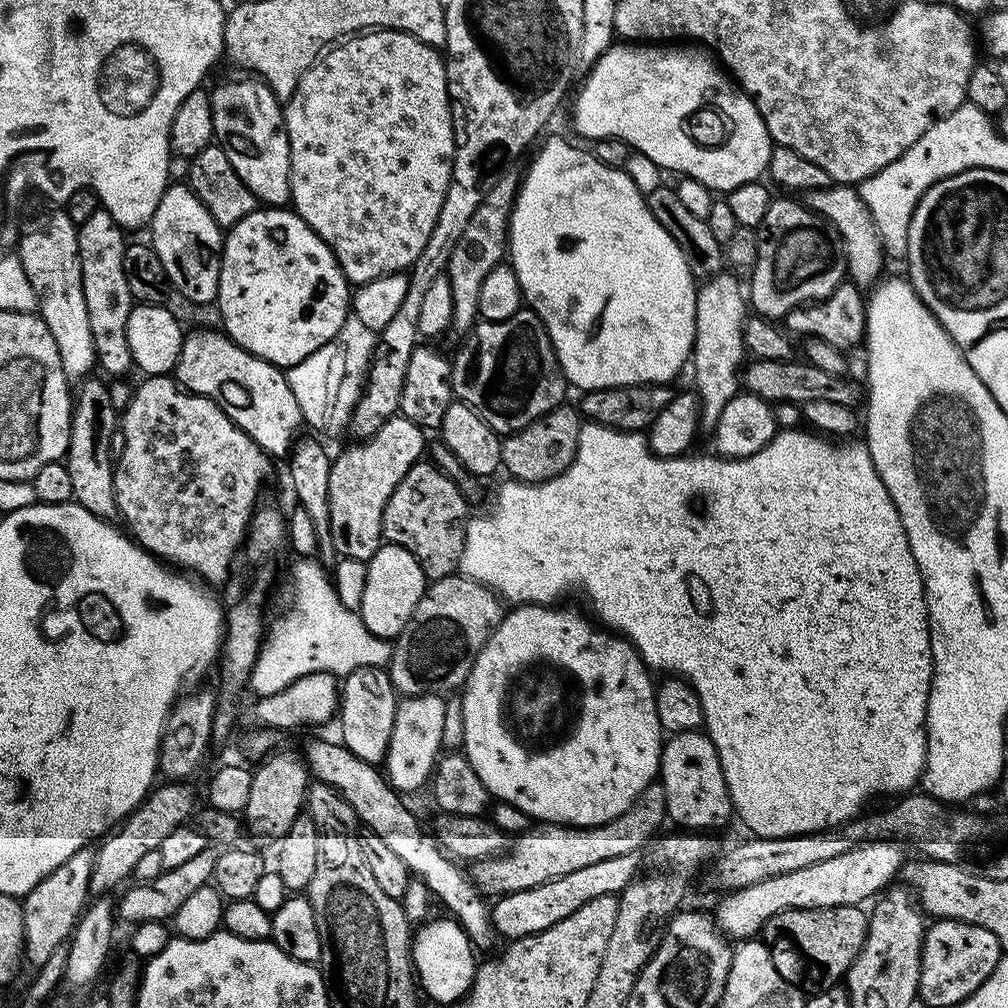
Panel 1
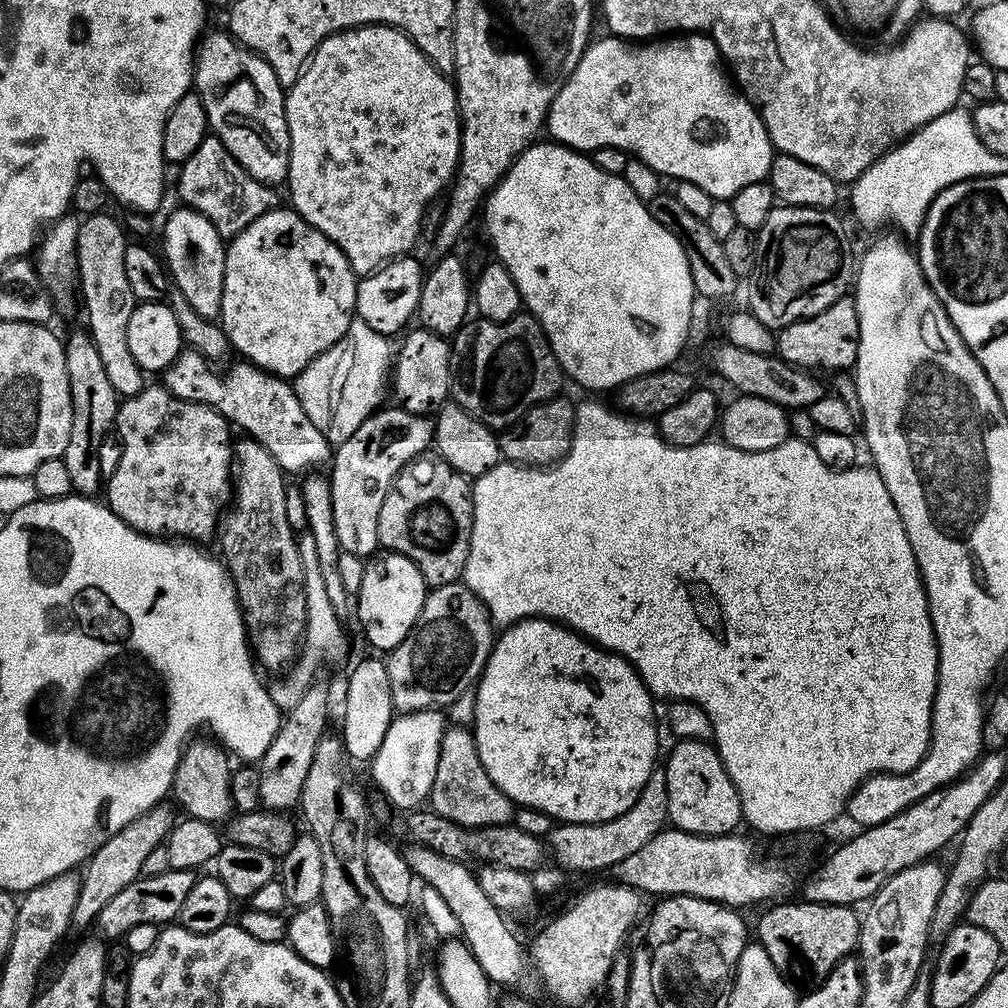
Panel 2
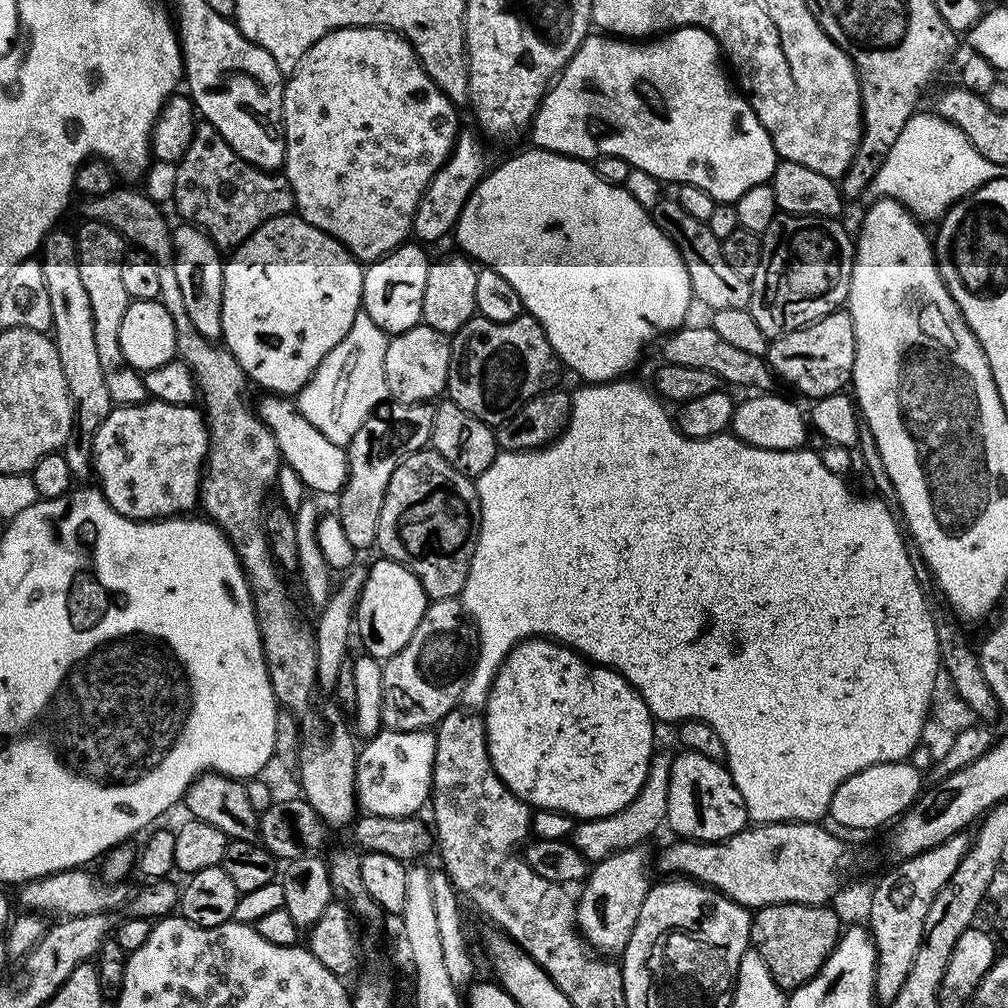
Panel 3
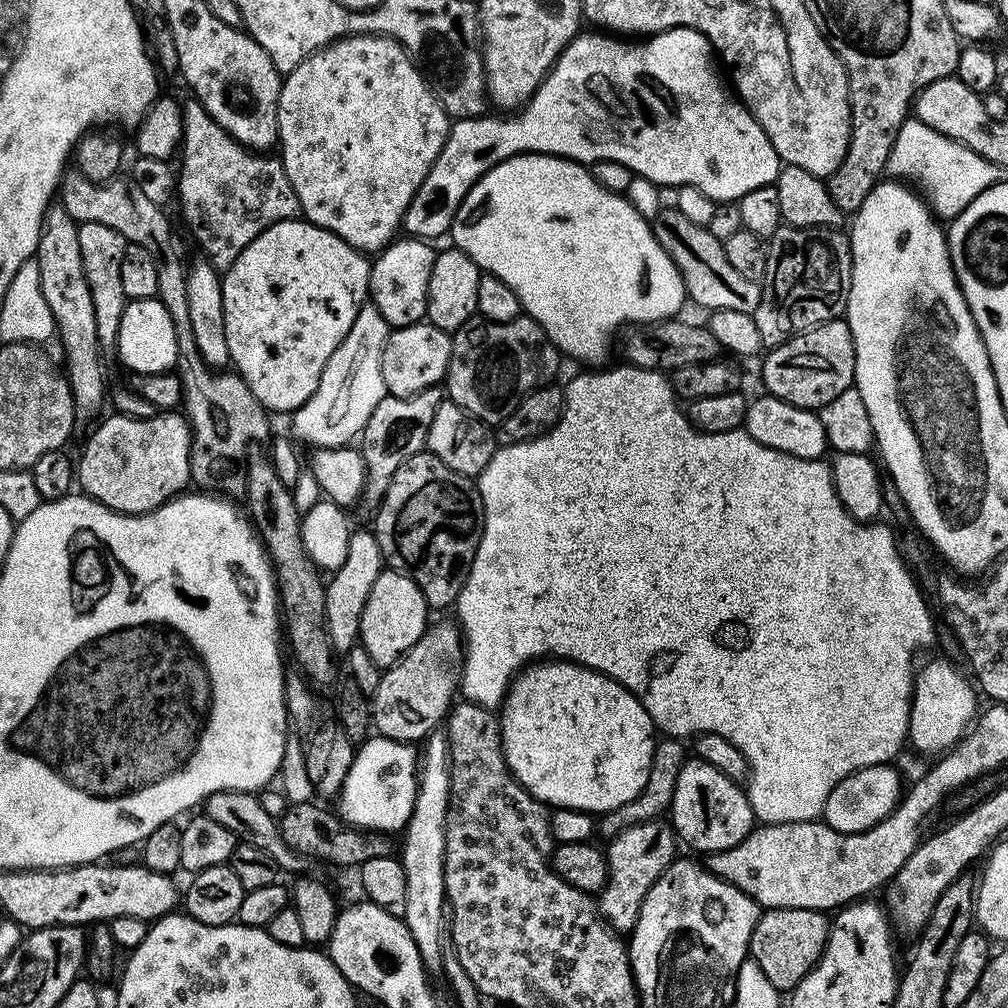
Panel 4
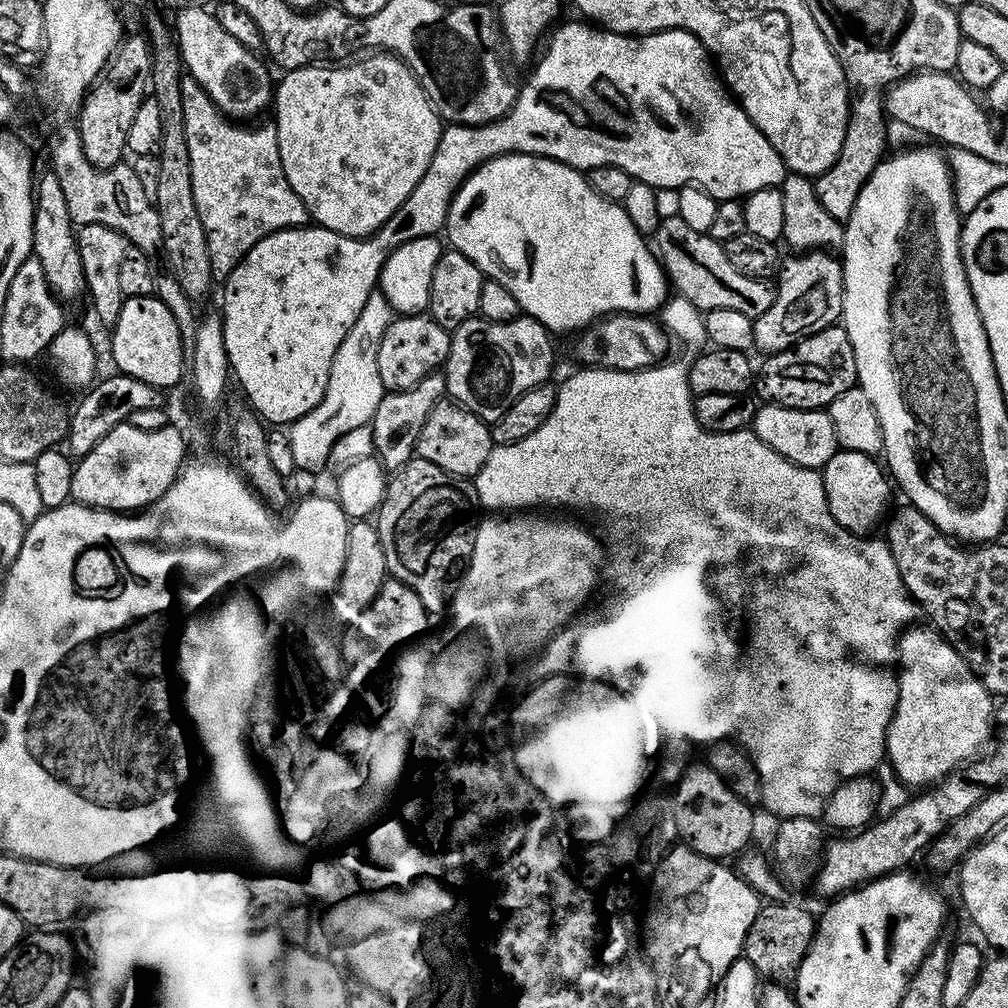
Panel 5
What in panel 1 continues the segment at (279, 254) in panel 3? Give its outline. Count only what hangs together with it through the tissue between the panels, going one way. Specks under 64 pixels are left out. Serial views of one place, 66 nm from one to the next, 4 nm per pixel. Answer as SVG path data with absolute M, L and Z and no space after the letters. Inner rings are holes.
M260 206L256 211L246 214L246 218L242 218L242 222L227 229L224 236L224 251L220 253L220 277L214 304L215 307L220 307L220 320L224 323L223 331L233 342L245 348L250 354L270 362L275 368L287 370L298 362L302 362L302 358L310 358L310 354L314 354L314 350L326 346L326 342L330 342L330 338L334 338L334 334L338 334L338 330L342 330L342 326L350 315L350 285L348 279L342 274L330 246L326 246L326 242L322 242L322 238L318 238L318 234L314 234L312 227L297 212L284 206Z

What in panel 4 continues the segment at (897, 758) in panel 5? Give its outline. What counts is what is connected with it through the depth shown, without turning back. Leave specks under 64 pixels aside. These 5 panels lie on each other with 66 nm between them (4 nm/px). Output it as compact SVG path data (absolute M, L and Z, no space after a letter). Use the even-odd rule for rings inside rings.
M947 658L932 660L924 669L917 671L912 688L912 714L908 727L908 740L920 752L943 754L955 747L966 729L978 715L978 692L969 677L959 672L957 665Z

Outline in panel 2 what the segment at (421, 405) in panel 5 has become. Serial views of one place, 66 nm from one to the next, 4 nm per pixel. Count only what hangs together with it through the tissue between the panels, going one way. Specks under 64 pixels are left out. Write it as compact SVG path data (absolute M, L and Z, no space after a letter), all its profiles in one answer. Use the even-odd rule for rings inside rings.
M399 406L391 407L381 407L371 416L367 416L362 426L358 426L358 430L354 430L350 438L346 438L346 442L335 445L334 455L330 460L334 534L337 535L341 553L347 555L349 552L352 556L368 558L380 548L378 514L382 514L382 502L386 502L386 494L394 478L411 460L425 455L434 444L434 424L429 417L410 414Z

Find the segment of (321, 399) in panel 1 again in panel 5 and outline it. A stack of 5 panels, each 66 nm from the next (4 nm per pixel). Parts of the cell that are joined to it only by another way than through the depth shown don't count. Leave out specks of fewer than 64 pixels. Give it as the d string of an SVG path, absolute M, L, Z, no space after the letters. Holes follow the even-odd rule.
M379 290L372 292L362 305L354 326L350 326L346 338L342 338L338 354L334 354L334 362L330 366L330 382L326 382L326 394L322 394L322 402L318 402L310 414L298 418L287 429L290 451L294 454L297 468L319 473L320 467L329 463L334 444L347 431L371 421L385 393L382 378L378 378L378 342L382 342L382 334L386 334L386 326L390 326L392 319L394 313L390 302L386 302Z

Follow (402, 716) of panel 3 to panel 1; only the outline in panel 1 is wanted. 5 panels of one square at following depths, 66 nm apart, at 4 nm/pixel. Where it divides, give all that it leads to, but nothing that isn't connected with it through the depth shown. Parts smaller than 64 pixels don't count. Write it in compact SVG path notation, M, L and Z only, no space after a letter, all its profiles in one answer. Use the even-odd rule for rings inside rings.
M453 574L431 581L410 622L394 640L390 673L397 693L404 698L443 697L444 692L463 689L482 646L486 646L505 615L506 608L500 597L469 576Z

